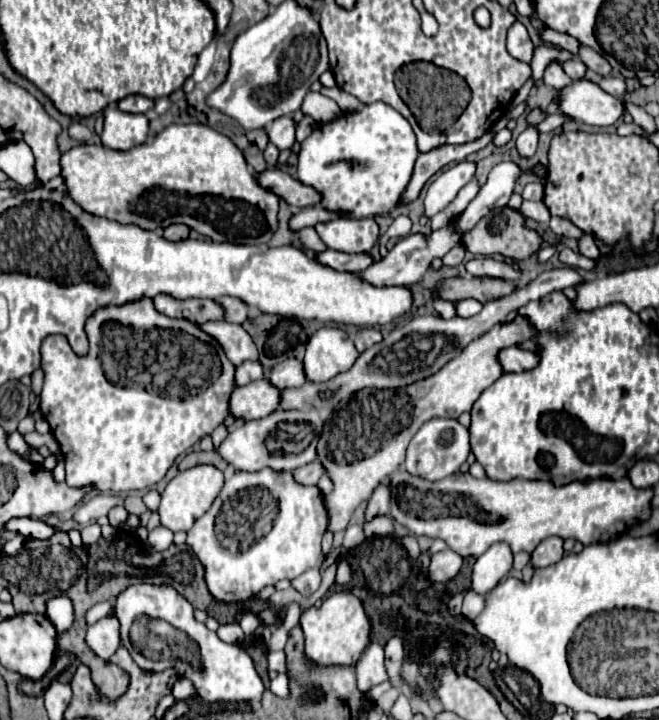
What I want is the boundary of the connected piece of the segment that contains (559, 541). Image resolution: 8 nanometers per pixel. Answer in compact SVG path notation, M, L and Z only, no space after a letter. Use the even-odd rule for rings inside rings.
M553 536L553 538L543 540L535 548L535 552L531 554L531 562L535 568L541 568L541 566L549 566L549 564L559 562L561 556L563 556L563 538Z

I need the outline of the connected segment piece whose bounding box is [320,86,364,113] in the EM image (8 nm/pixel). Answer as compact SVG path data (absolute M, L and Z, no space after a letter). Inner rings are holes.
M338 86L332 88L322 87L320 92L335 100L343 113L358 111L364 106L357 98L341 90Z

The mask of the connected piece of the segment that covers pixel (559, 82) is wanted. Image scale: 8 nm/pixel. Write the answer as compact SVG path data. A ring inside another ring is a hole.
M553 62L553 64L551 64L547 70L545 70L543 82L545 82L547 86L555 88L555 90L561 90L561 88L565 88L565 86L569 86L569 84L571 84L571 78L569 78L569 76L563 72L561 64Z

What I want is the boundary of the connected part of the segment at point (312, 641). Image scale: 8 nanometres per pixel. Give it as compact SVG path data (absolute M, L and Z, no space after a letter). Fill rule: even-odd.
M341 590L323 600L321 608L311 608L301 614L301 628L305 632L305 654L319 666L331 664L355 664L369 644L371 624L363 610L363 604L349 590Z

